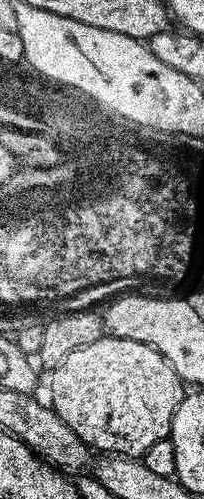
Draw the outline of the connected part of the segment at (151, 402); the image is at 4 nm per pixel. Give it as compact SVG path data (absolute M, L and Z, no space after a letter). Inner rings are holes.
M105 335L97 343L88 343L77 351L69 351L65 359L50 370L51 398L49 404L63 422L92 450L103 455L142 458L149 447L158 441L166 441L171 436L171 424L177 407L185 396L185 383L152 345L137 339L121 339Z

